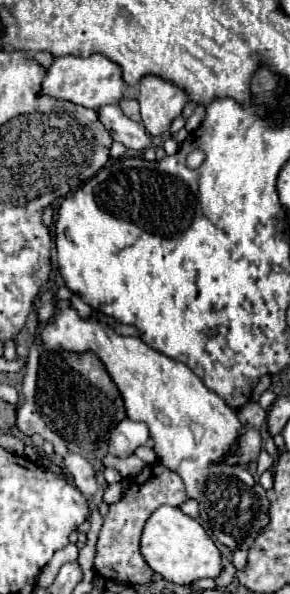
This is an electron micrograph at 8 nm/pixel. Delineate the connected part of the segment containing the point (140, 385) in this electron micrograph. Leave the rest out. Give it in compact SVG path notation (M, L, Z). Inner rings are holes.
M61 286L53 294L57 310L41 330L41 346L45 350L67 350L75 354L95 352L113 376L125 400L127 416L149 424L157 458L183 478L187 496L199 502L201 522L205 524L205 520L209 520L213 536L229 546L229 550L237 544L251 548L257 532L269 522L269 516L265 516L269 500L247 468L221 464L229 446L241 434L241 422L235 410L231 410L219 394L209 390L183 362L149 348L141 338L117 334L105 322L79 318L69 302L71 294L67 286Z

